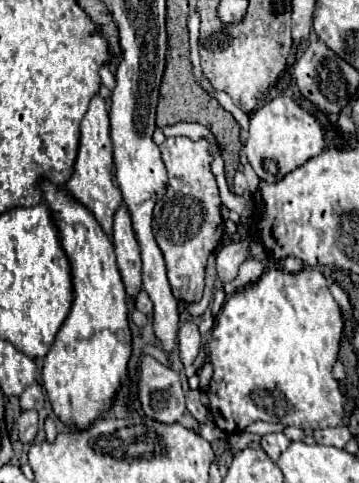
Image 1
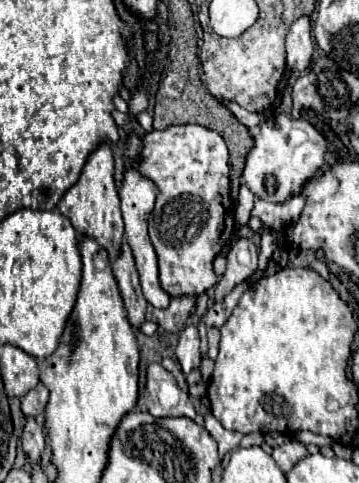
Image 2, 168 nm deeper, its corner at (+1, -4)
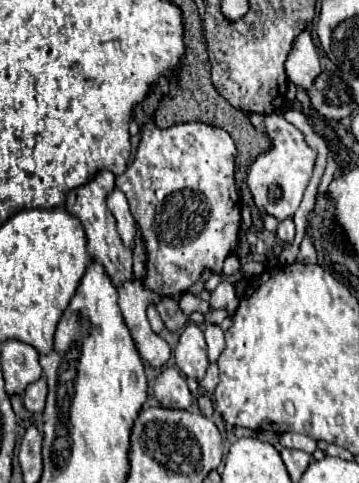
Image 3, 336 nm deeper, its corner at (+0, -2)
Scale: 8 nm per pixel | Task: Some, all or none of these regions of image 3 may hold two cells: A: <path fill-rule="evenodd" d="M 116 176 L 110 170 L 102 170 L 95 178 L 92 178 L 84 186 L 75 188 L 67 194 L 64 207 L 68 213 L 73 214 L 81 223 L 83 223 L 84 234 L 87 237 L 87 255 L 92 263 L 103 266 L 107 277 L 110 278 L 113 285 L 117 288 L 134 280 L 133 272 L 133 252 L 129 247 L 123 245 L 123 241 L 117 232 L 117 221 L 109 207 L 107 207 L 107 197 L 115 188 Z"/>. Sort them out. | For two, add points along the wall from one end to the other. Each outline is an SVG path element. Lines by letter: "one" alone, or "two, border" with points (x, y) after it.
A: one

